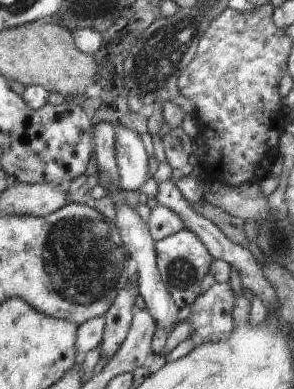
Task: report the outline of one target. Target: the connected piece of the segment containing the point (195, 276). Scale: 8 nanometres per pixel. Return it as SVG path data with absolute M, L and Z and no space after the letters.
M181 230L175 235L157 240L154 243L156 264L160 278L169 290L175 305L180 309L192 305L200 294L201 281L209 271L212 255L207 251L203 242L191 231Z

